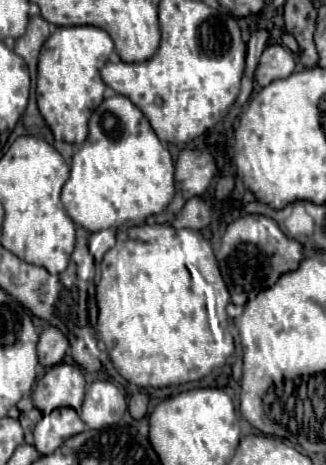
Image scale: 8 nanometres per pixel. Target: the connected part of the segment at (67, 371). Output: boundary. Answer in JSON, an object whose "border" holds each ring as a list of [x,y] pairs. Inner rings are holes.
{"border":[[[55,364],[47,370],[47,374],[35,384],[33,390],[33,404],[43,414],[49,414],[55,408],[69,406],[77,412],[81,410],[85,394],[85,376],[77,364]],[[41,384],[49,392],[41,392]]]}

